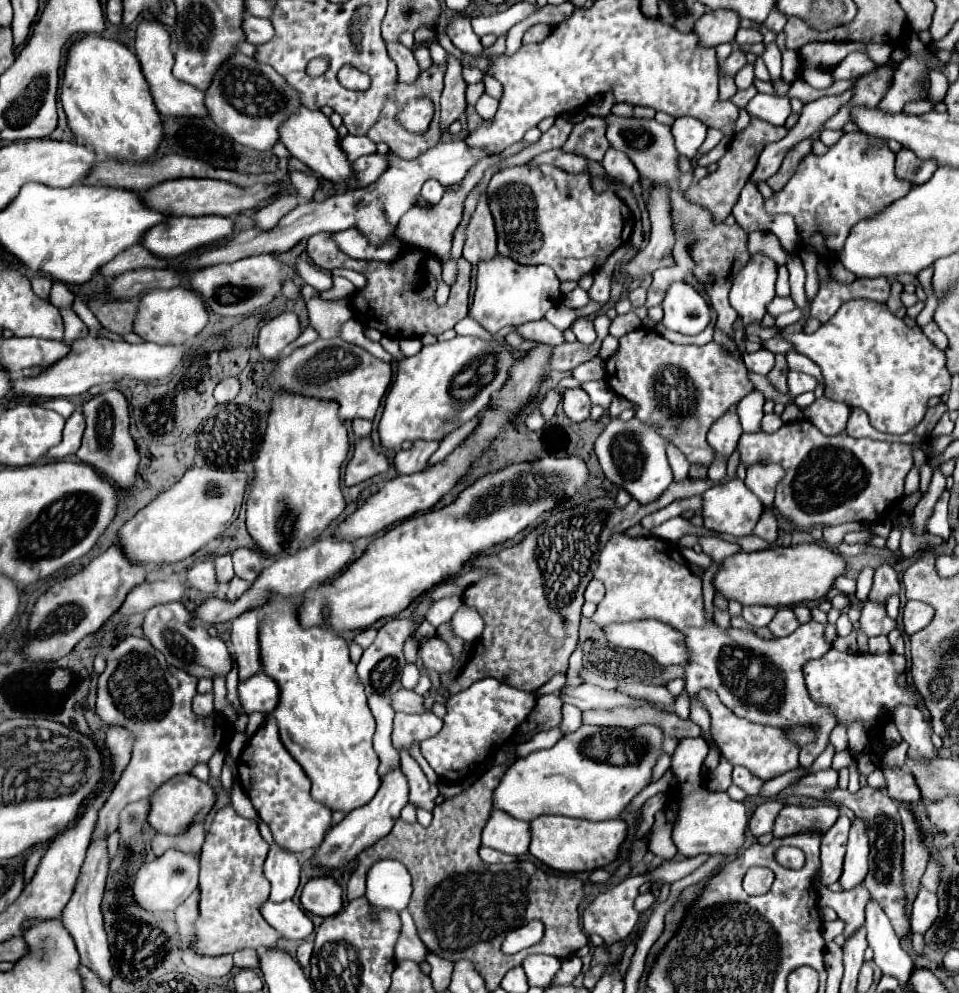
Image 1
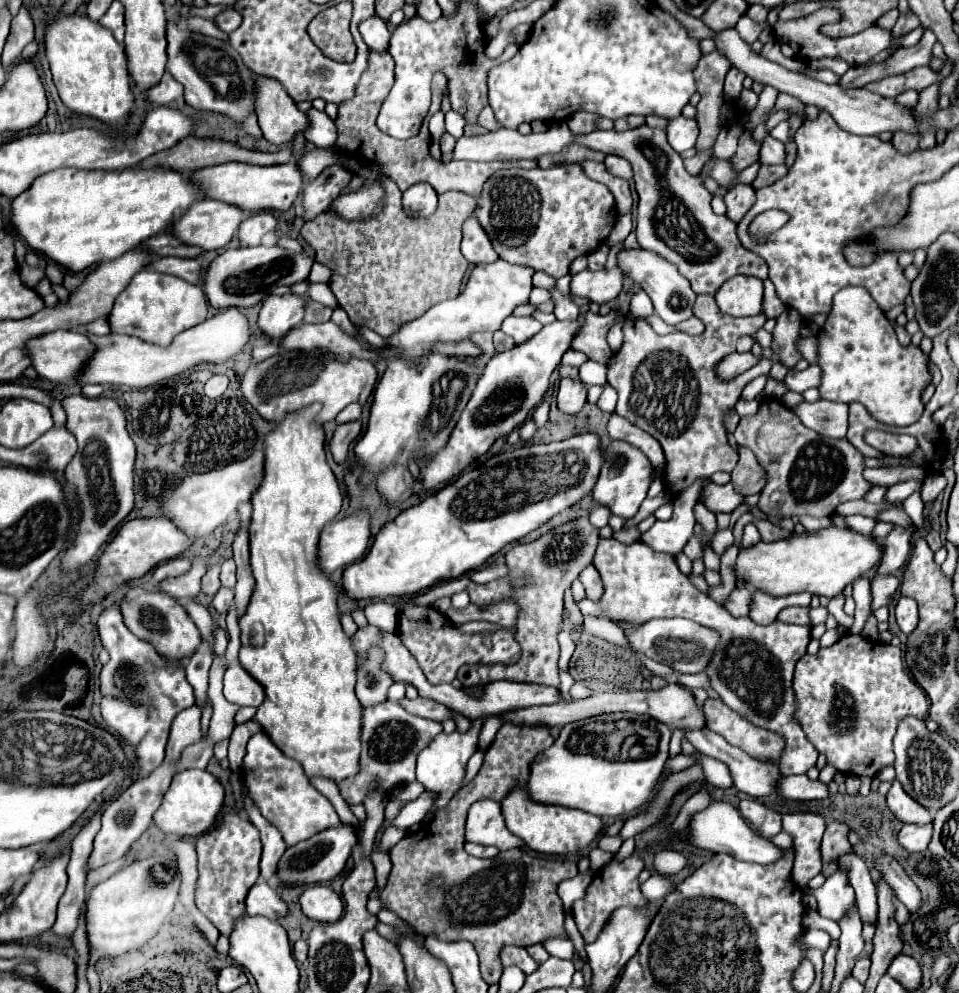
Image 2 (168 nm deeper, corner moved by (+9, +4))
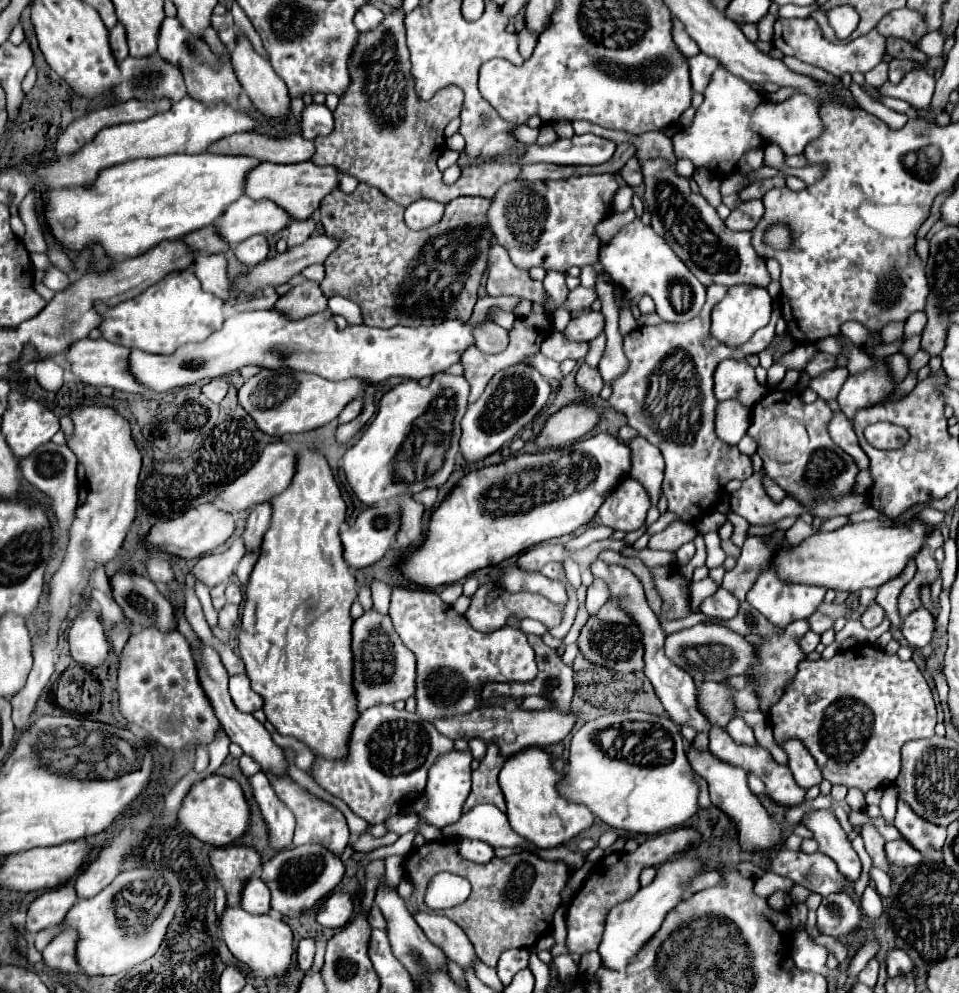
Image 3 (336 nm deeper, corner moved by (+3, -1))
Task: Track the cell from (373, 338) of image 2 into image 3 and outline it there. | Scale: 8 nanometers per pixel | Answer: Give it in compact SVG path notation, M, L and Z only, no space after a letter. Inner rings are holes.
M334 295L328 299L328 309L334 313L334 315L342 315L346 317L350 323L362 323L362 315L360 315L360 309L356 303L340 297L340 295Z

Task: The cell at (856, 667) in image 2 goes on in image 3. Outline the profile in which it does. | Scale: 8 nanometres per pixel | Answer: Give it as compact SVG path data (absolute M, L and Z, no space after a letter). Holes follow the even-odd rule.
M856 643L828 661L800 661L798 671L786 685L782 699L770 709L769 723L778 747L790 739L802 741L820 767L824 779L832 785L840 783L866 793L894 783L900 773L900 749L906 741L934 737L936 703L932 689L914 661L900 661L898 655L886 655L872 643Z

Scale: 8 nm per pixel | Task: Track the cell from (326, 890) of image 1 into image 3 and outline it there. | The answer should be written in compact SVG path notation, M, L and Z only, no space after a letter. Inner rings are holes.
M336 891L332 893L318 909L318 915L316 915L316 921L322 925L322 927L332 927L332 929L340 929L344 927L350 917L354 915L354 901L352 901L352 895L350 893L344 893L344 891Z

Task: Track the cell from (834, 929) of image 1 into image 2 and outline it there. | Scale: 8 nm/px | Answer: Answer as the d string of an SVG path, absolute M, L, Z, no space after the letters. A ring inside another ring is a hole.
M806 930L804 942L806 942L810 948L825 952L830 946L831 938L829 934L823 930Z

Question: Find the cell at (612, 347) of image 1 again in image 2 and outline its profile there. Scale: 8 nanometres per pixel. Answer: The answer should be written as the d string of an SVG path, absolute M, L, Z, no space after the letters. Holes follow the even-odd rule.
M622 322L620 324L614 324L610 330L608 330L608 346L612 348L612 352L616 352L620 346L622 346Z

